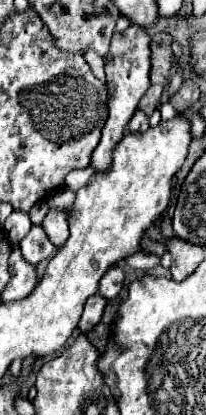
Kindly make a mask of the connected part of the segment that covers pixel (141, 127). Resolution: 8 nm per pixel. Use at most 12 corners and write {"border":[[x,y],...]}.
{"border":[[141,110],[129,122],[131,132],[145,132],[149,128],[147,116]]}

